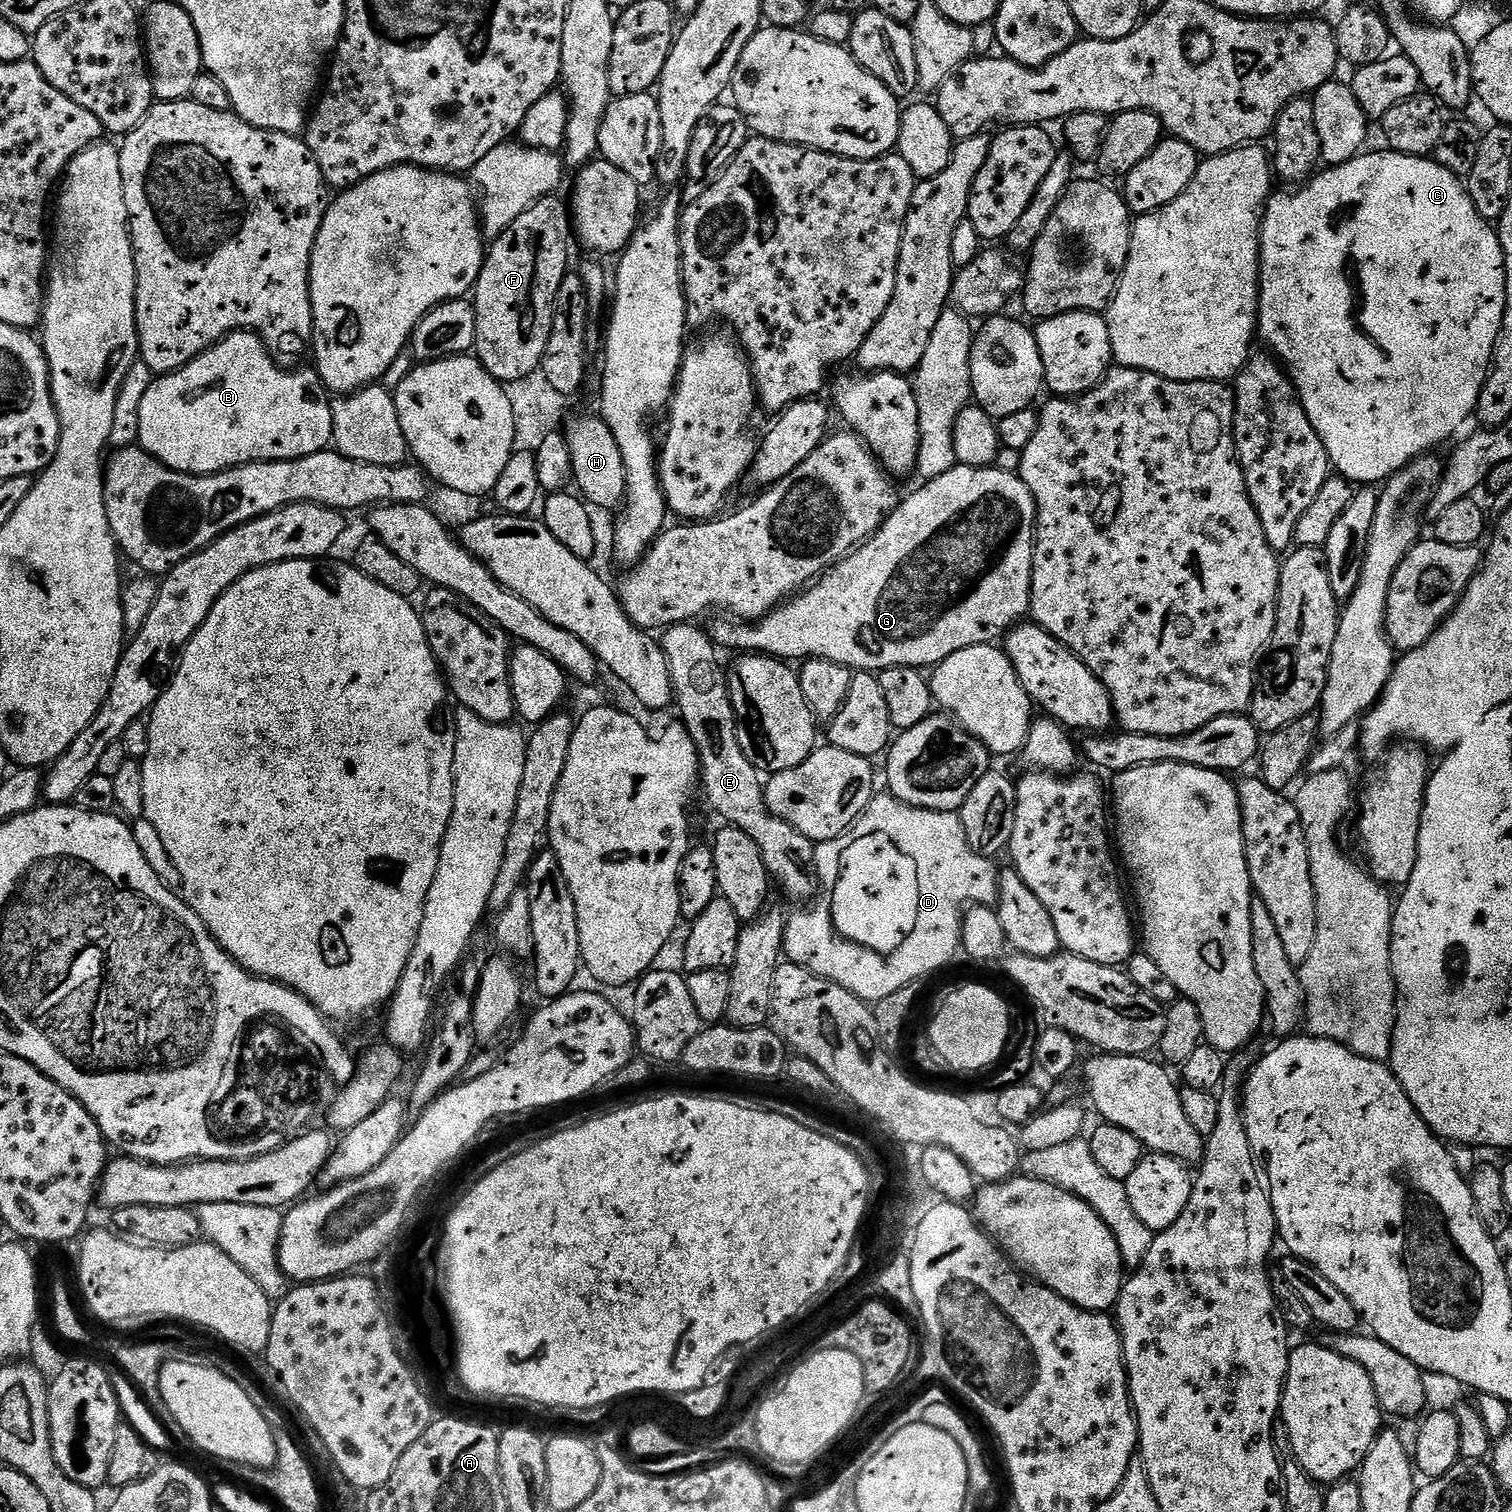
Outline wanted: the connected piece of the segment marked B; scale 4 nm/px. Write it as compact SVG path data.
M241 330L239 332L230 332L219 344L214 344L212 347L208 348L200 356L195 356L195 358L190 361L186 366L182 366L177 372L166 372L160 375L157 375L153 379L152 384L149 386L149 389L146 390L145 397L142 398L141 404L141 413L138 419L138 426L140 427L139 434L139 447L143 448L145 452L149 452L156 460L159 460L160 463L167 466L167 468L173 468L179 472L190 472L194 476L211 476L214 472L224 472L228 468L236 468L240 464L254 464L257 460L297 460L303 456L309 456L318 451L318 444L316 444L316 388L311 384L310 381L304 380L304 376L300 372L292 372L296 370L289 370L287 367L281 366L276 357L272 355L264 346L264 341L256 335L255 332L249 332L247 330Z

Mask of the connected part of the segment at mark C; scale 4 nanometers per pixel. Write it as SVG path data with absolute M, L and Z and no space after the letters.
M1383 150L1384 152L1365 151L1355 156L1345 164L1334 164L1317 171L1307 182L1299 185L1295 190L1284 190L1288 192L1273 191L1264 205L1264 221L1260 224L1260 305L1258 306L1258 318L1256 326L1259 339L1265 340L1271 351L1278 357L1292 385L1300 395L1302 406L1306 410L1306 418L1310 418L1310 426L1318 430L1318 438L1322 438L1322 446L1326 446L1329 465L1344 479L1352 481L1356 486L1376 486L1391 478L1398 470L1402 470L1416 456L1423 456L1436 450L1439 444L1444 444L1464 423L1473 419L1478 398L1482 394L1482 386L1488 381L1488 374L1492 367L1492 355L1496 349L1496 339L1500 333L1500 327L1504 321L1506 310L1506 278L1504 277L1504 255L1500 245L1500 233L1489 221L1478 214L1474 202L1470 198L1465 181L1455 176L1446 166L1442 166L1434 158L1427 156L1407 156L1401 152Z

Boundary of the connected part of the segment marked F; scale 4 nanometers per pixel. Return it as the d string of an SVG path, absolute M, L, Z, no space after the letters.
M559 195L544 196L538 202L534 202L534 206L530 206L522 214L518 214L518 218L514 218L514 222L510 222L510 226L500 236L495 237L491 241L490 247L487 249L484 265L478 274L478 282L474 289L474 303L476 305L476 317L478 318L478 334L476 335L476 347L474 355L490 375L495 380L507 382L527 375L534 374L538 371L540 363L544 361L546 354L546 342L550 338L550 330L552 329L552 319L554 318L554 302L558 298L558 286L562 286L562 278L569 275L568 268L568 236L570 240L570 208L567 203L564 204L559 200Z

